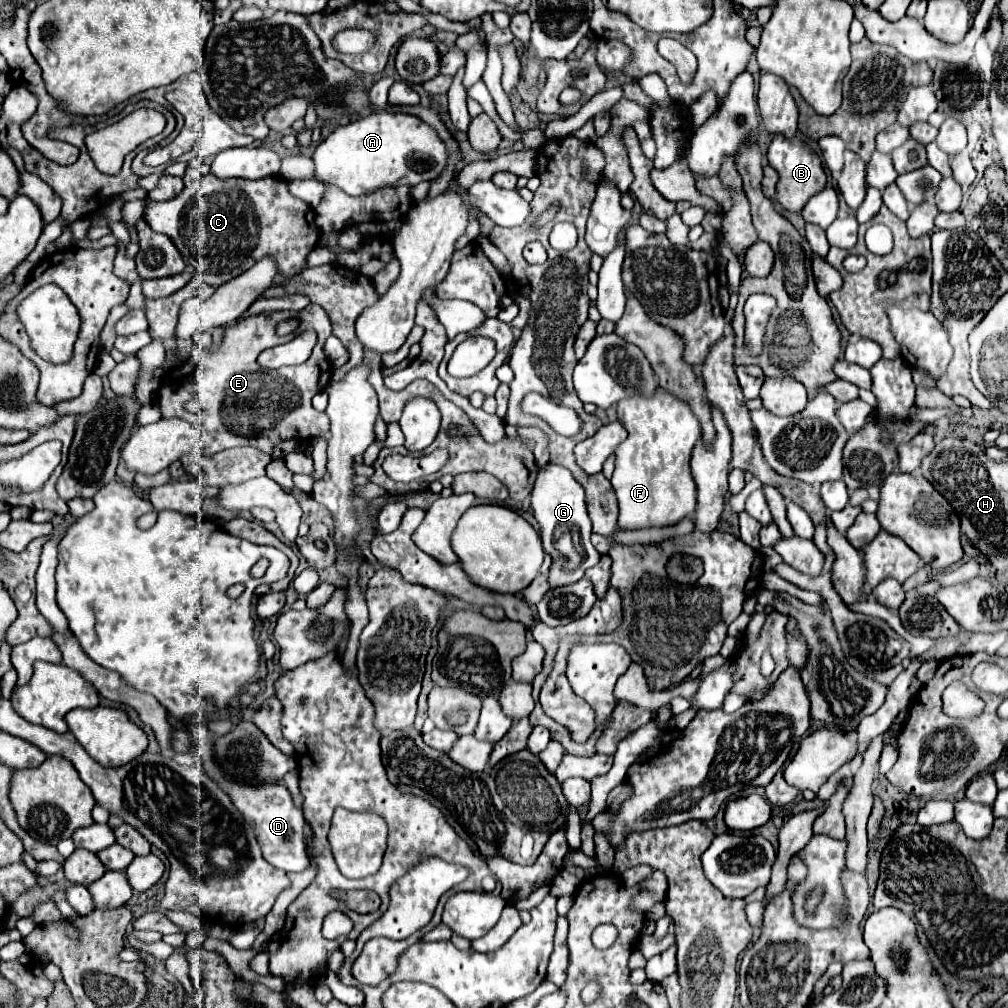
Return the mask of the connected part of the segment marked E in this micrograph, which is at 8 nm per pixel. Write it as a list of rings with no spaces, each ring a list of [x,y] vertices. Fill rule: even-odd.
[[[308,305],[302,311],[278,311],[278,313],[262,313],[248,319],[238,321],[230,329],[226,329],[222,345],[206,357],[204,365],[196,367],[184,362],[180,366],[166,371],[160,381],[160,389],[156,395],[156,403],[160,407],[162,419],[184,419],[196,425],[202,431],[202,453],[214,455],[218,451],[250,443],[258,451],[272,455],[276,445],[284,439],[310,441],[312,437],[326,437],[330,423],[326,413],[318,413],[310,399],[320,393],[330,383],[330,361],[324,357],[324,341],[332,333],[330,319],[322,307]],[[298,319],[300,325],[296,331],[288,335],[278,335],[276,325],[280,321]],[[314,329],[318,333],[318,343],[310,355],[310,359],[296,367],[282,369],[262,369],[256,363],[256,357],[278,343],[292,341],[298,333]],[[188,401],[196,401],[202,407],[202,415],[194,415],[184,409]]]

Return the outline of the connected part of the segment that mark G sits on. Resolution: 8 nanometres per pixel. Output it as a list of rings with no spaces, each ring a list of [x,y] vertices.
[[[548,463],[538,471],[536,485],[532,491],[532,511],[542,531],[544,551],[552,557],[548,577],[550,587],[562,587],[582,579],[586,569],[594,567],[600,559],[600,553],[590,543],[592,523],[586,511],[586,497],[582,485],[576,483],[568,469]]]

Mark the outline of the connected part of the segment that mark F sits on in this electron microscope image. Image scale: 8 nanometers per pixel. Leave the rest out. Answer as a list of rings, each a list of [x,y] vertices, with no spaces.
[[[656,389],[650,397],[618,401],[618,419],[628,429],[628,439],[616,449],[612,487],[618,497],[620,529],[644,529],[674,525],[696,507],[690,455],[702,435],[702,425],[686,401]]]

